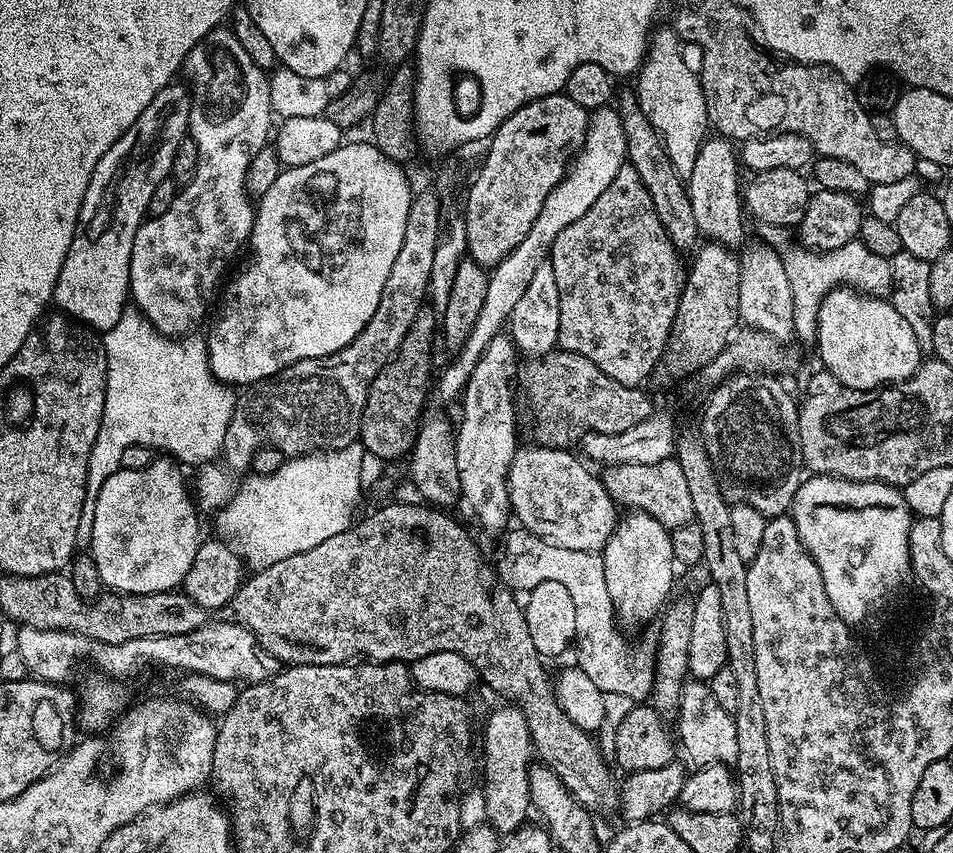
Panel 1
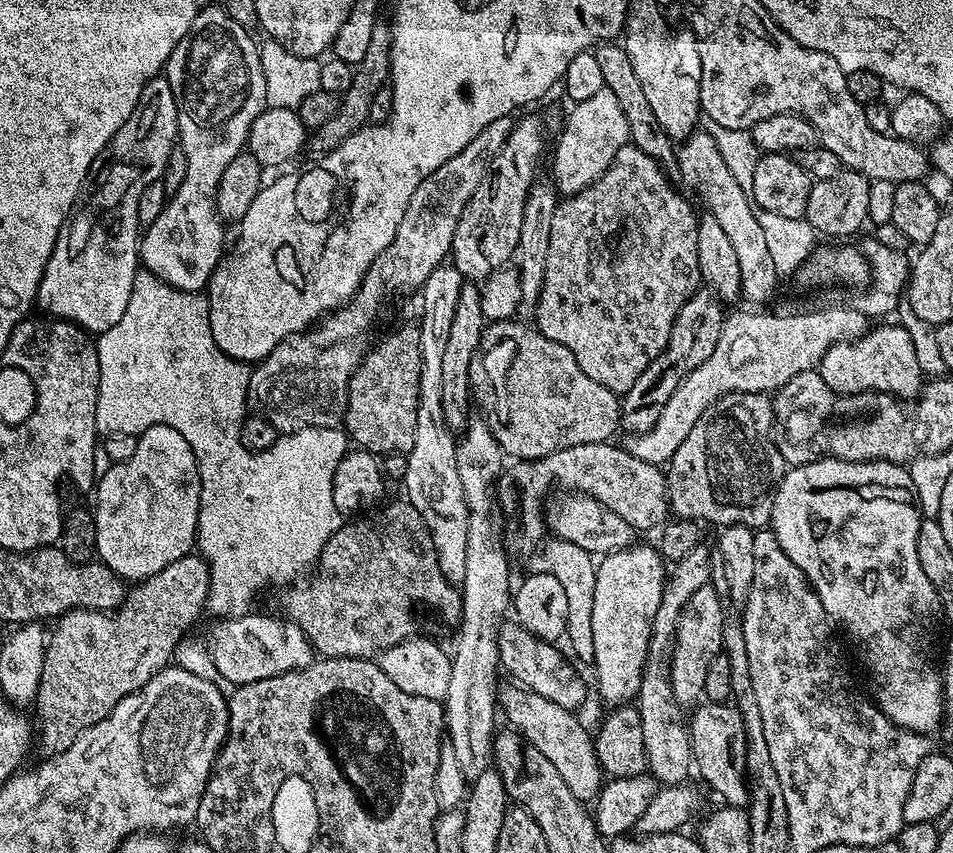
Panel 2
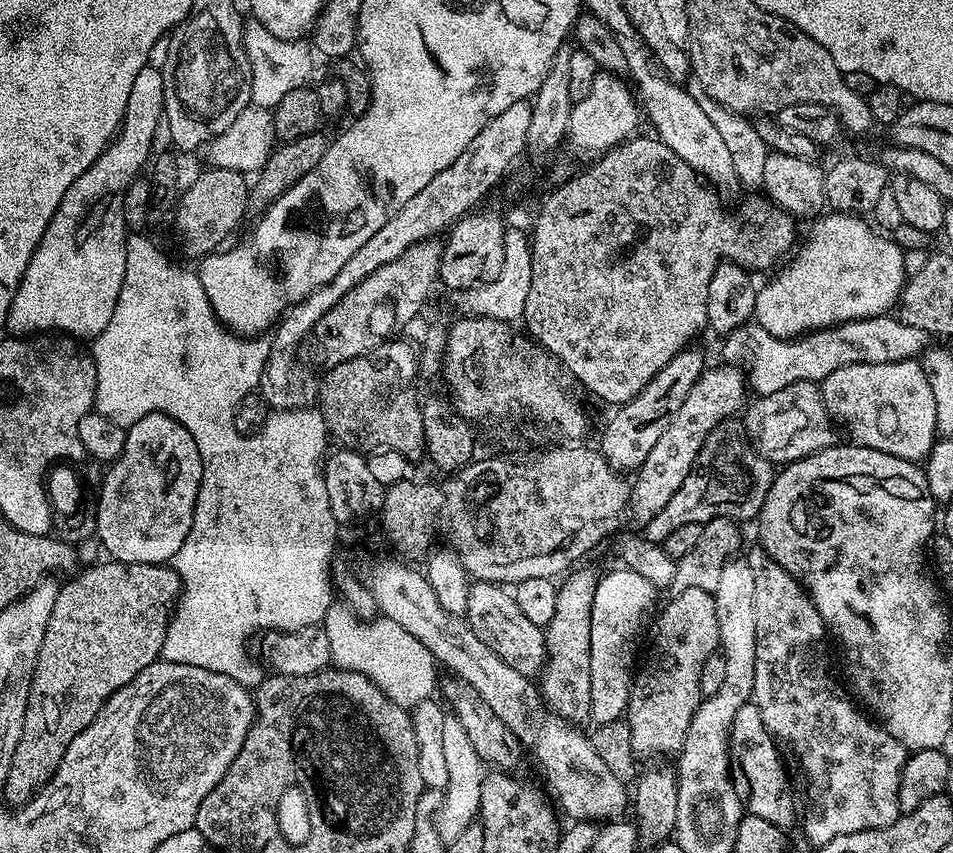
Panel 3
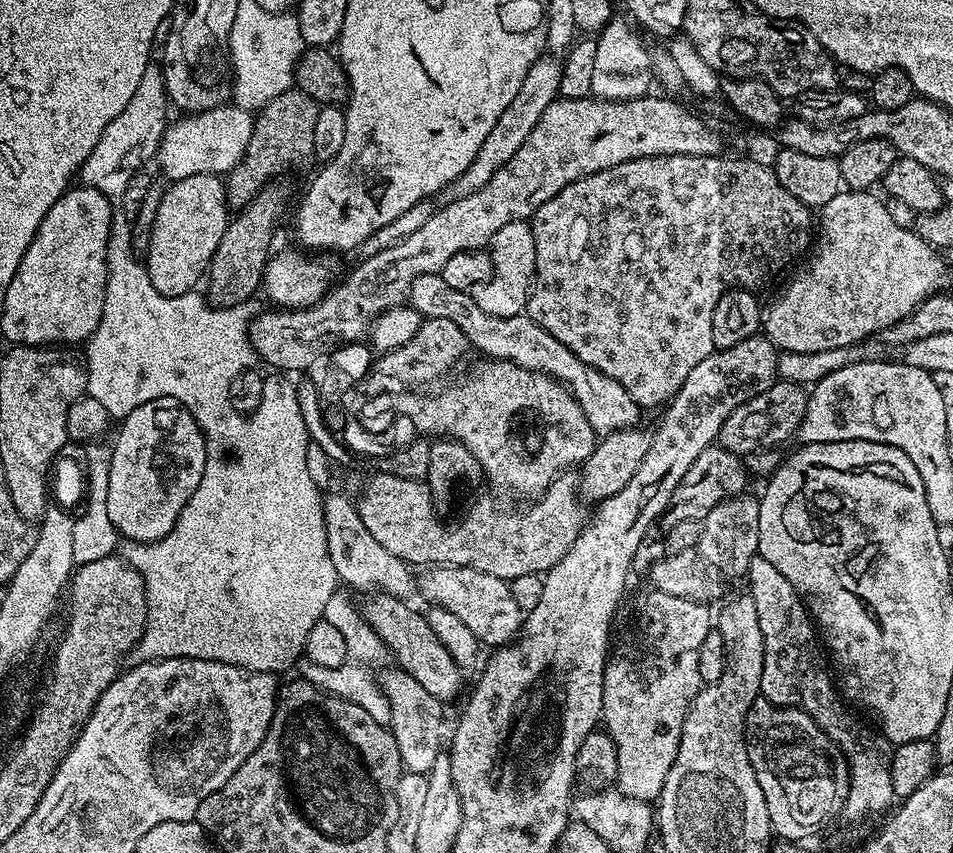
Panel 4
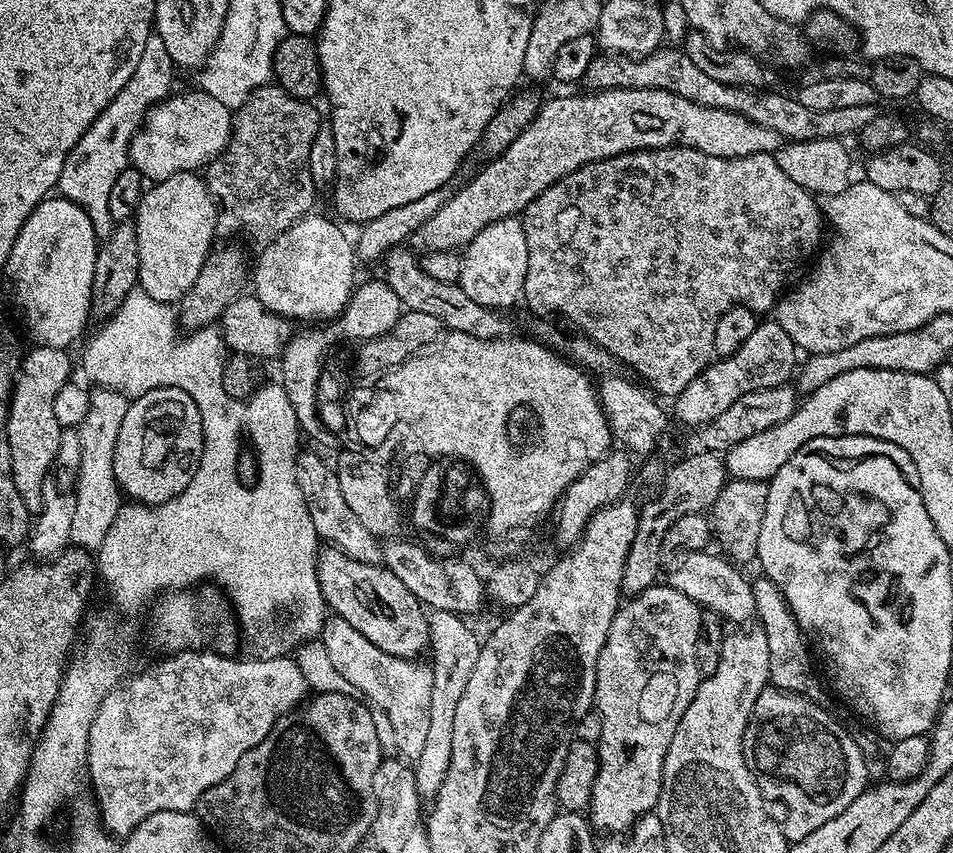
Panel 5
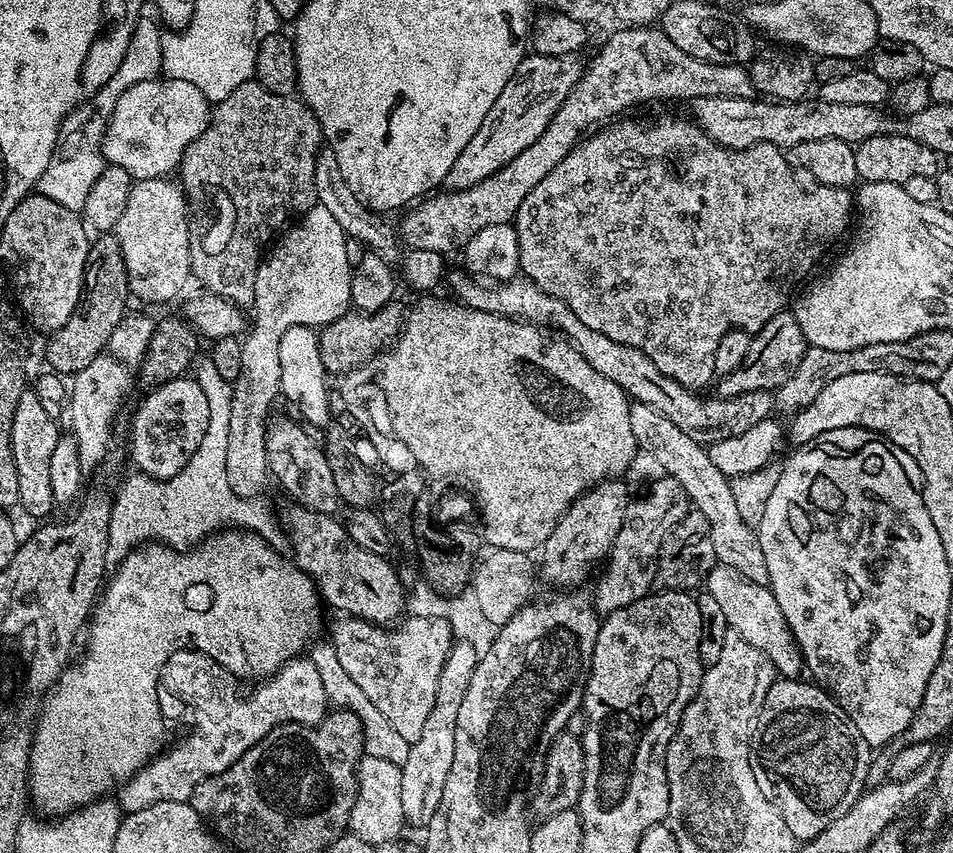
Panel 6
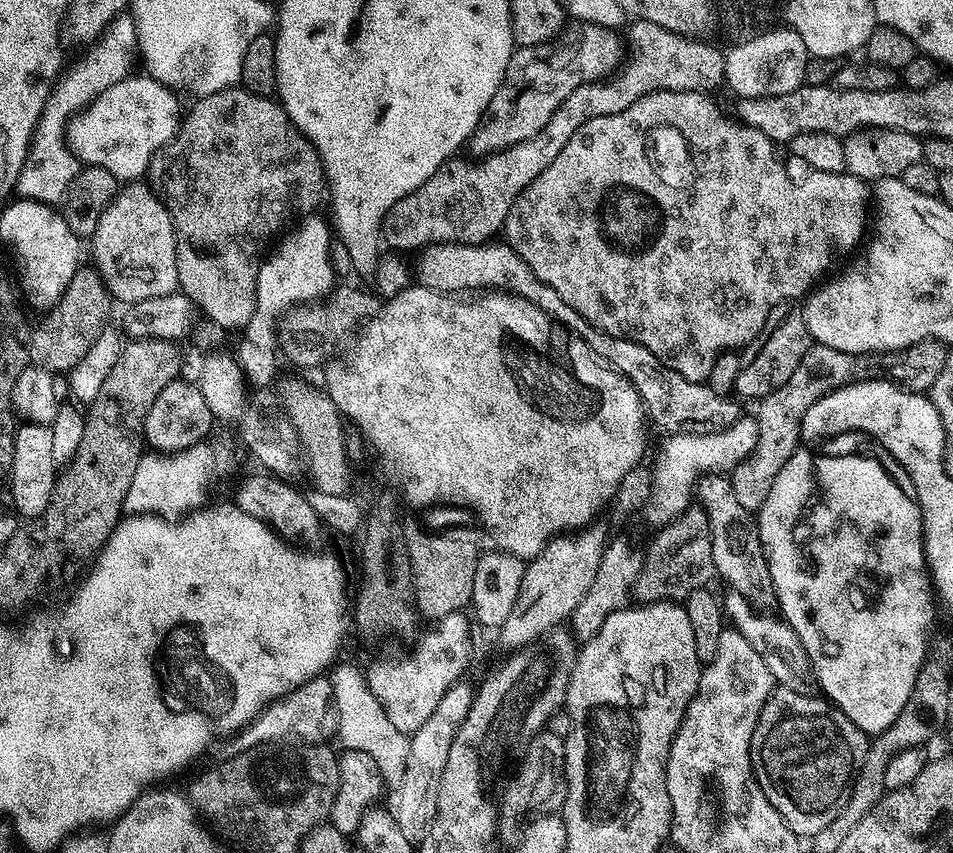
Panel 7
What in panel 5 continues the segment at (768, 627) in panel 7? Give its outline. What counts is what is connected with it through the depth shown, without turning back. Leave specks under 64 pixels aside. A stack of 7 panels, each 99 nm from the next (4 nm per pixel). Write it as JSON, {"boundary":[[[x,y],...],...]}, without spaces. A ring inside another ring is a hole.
{"boundary":[[[692,550],[685,556],[688,557],[668,576],[667,583],[671,588],[686,594],[686,598],[699,604],[701,609],[717,612],[725,621],[733,620],[736,623],[733,625],[747,625],[744,623],[755,617],[756,606],[752,593],[752,580],[744,577],[735,563],[727,559],[724,561],[720,556],[711,556],[708,550]]]}

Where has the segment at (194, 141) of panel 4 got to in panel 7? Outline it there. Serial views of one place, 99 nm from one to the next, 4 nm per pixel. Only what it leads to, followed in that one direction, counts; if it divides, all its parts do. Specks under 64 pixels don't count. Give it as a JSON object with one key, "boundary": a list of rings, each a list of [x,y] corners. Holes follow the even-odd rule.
{"boundary":[[[129,74],[124,80],[116,82],[104,93],[87,104],[68,121],[68,149],[76,156],[81,165],[105,168],[114,174],[117,181],[136,182],[147,173],[156,151],[166,146],[176,136],[182,119],[182,108],[176,101],[177,93],[164,84],[159,84],[147,74]]]}

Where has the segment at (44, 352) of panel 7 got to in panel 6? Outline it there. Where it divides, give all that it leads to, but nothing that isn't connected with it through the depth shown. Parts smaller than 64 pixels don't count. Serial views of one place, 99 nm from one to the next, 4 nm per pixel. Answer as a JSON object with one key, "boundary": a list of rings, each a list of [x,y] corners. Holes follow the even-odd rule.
{"boundary":[[[101,233],[91,243],[84,283],[89,286],[84,294],[84,304],[70,316],[66,326],[51,333],[47,339],[46,360],[51,367],[49,369],[57,375],[73,376],[90,366],[107,349],[109,338],[127,313],[126,304],[130,301],[129,278],[125,260],[121,256],[121,247],[113,233]]]}

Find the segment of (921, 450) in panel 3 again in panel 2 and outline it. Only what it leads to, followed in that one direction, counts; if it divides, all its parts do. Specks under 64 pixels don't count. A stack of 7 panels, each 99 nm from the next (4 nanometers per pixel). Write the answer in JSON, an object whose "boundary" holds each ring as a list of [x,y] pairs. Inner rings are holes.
{"boundary":[[[899,323],[873,327],[865,336],[835,344],[826,352],[818,365],[820,376],[830,390],[841,394],[853,392],[889,392],[905,402],[911,401],[922,391],[922,373],[918,357],[914,354],[914,342]]]}

